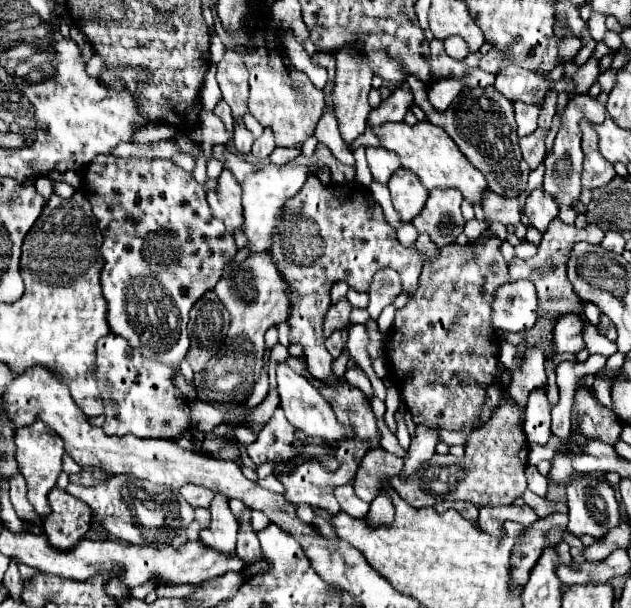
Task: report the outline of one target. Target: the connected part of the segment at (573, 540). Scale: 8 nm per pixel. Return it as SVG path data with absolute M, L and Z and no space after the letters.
M564 529L564 533L562 533L562 539L570 545L570 551L572 551L572 557L574 557L574 561L578 561L578 563L582 563L584 559L582 559L582 555L580 555L580 551L584 549L584 545L580 543L580 539L578 537L572 537L566 529Z

